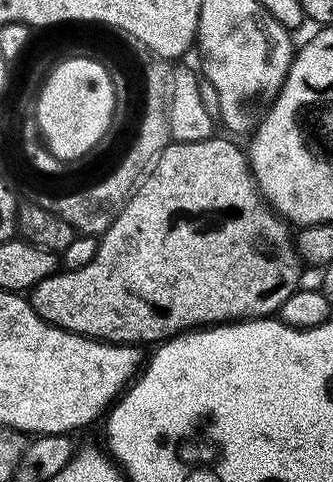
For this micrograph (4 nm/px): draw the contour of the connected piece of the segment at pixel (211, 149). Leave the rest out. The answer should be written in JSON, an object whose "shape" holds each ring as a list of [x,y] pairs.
{"shape":[[[213,136],[201,142],[173,142],[169,141],[167,148],[160,153],[159,158],[152,163],[147,174],[136,184],[128,202],[122,212],[110,224],[106,233],[99,235],[96,243],[96,255],[90,264],[77,270],[64,270],[52,274],[42,280],[30,291],[30,301],[34,312],[42,316],[52,326],[69,330],[71,334],[84,334],[87,338],[97,338],[99,342],[123,342],[125,344],[159,344],[189,328],[203,328],[215,326],[221,322],[238,322],[245,318],[266,318],[275,315],[280,305],[294,291],[301,289],[300,266],[302,259],[296,251],[293,231],[289,223],[281,218],[263,198],[260,188],[252,177],[252,167],[248,164],[247,153],[240,150],[232,142],[224,138]]]}

